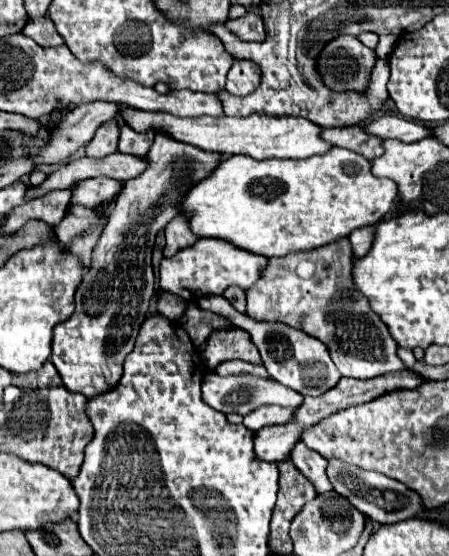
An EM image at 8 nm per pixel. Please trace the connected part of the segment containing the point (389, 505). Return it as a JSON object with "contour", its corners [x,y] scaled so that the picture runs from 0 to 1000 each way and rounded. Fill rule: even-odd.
{"contour":[[[733,826],[728,829],[728,858],[755,890],[777,897],[813,930],[822,930],[826,937],[835,937],[844,944],[884,941],[884,937],[898,937],[898,933],[942,923],[933,890],[924,890],[915,879],[906,879],[906,872],[898,872],[880,862],[866,862],[853,851],[813,847],[795,836],[782,836],[782,833],[768,833],[755,826]]]}

